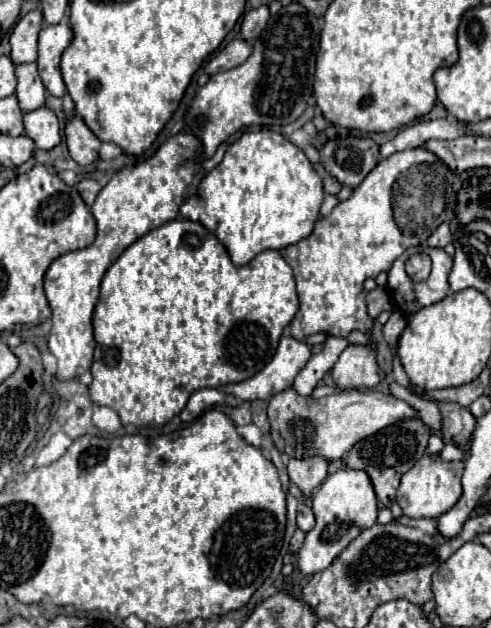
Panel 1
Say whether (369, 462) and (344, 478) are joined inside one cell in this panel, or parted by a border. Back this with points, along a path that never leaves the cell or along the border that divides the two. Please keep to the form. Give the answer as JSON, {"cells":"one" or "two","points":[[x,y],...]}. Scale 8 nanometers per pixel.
{"cells":"two","points":[[342,465],[352,470],[363,470],[368,474],[380,506]]}

